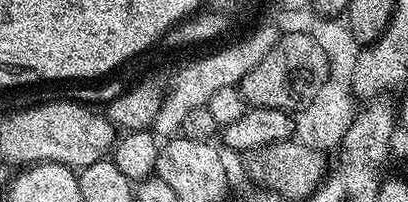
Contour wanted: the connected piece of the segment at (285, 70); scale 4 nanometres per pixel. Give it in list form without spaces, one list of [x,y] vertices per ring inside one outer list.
[[[287,33],[277,45],[246,74],[239,85],[246,105],[254,108],[300,110],[312,102],[328,78],[328,56],[317,38],[307,33]]]

